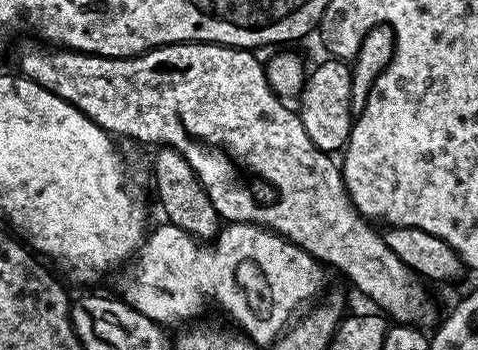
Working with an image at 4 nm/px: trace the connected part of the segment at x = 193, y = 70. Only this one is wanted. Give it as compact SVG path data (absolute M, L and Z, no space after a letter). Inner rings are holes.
M41 42L26 43L22 47L22 56L18 59L17 70L21 72L25 78L32 80L36 85L40 85L44 89L48 89L48 93L56 93L56 97L60 97L64 101L71 103L76 109L80 109L80 113L87 115L97 127L102 127L111 136L119 137L123 135L126 139L139 139L142 143L156 143L155 145L165 145L173 147L181 153L188 161L188 165L195 171L196 177L200 181L200 185L207 191L208 197L211 199L212 205L215 207L216 213L222 221L226 223L255 223L257 227L266 227L270 231L275 231L277 235L283 239L292 241L300 249L304 249L319 263L327 268L335 267L342 275L350 278L350 283L362 295L367 295L372 302L375 303L379 312L385 313L391 320L397 321L402 325L422 325L422 322L430 315L430 299L426 296L423 280L414 272L408 269L408 265L404 265L404 261L400 261L400 257L396 257L396 253L392 253L392 249L388 249L385 238L381 234L378 235L373 231L371 224L364 218L361 213L354 208L354 203L350 199L348 189L342 180L342 168L337 162L334 163L327 152L322 151L316 145L312 145L312 137L308 137L308 132L304 129L304 125L300 121L297 110L285 107L283 100L278 97L271 98L270 111L274 116L267 125L258 115L246 115L246 95L258 99L261 95L269 96L271 94L270 85L266 82L266 69L263 60L259 59L253 50L243 49L241 47L225 47L219 43L173 43L167 47L157 47L146 52L145 55L133 55L130 59L113 59L112 57L100 57L99 55L89 55L83 51L67 51L59 49L53 45L43 45ZM266 127L266 139L262 136L262 130ZM230 134L238 135L239 143L229 151L224 144L229 141Z

